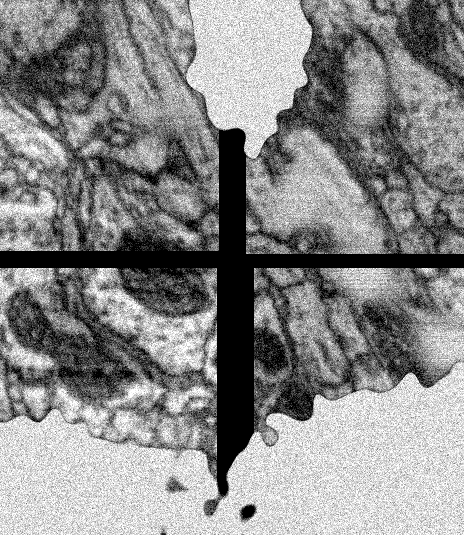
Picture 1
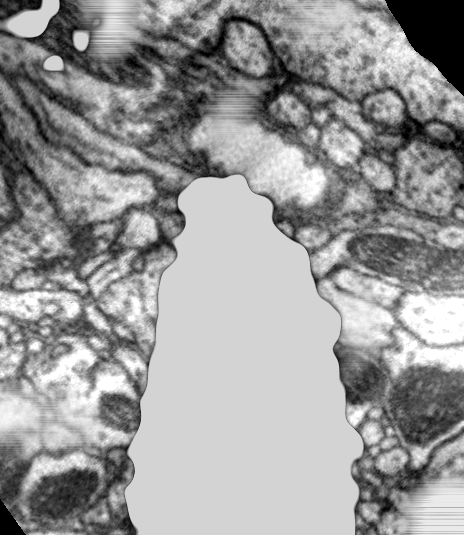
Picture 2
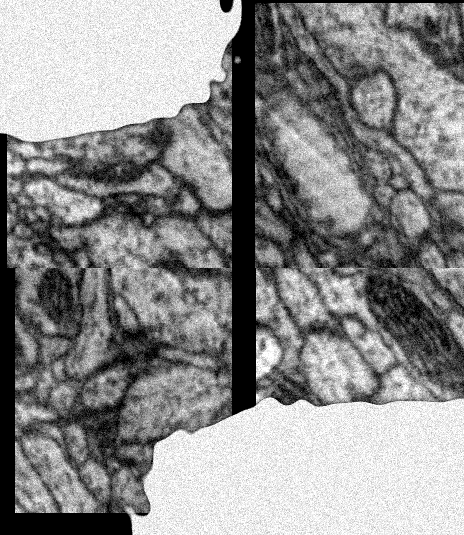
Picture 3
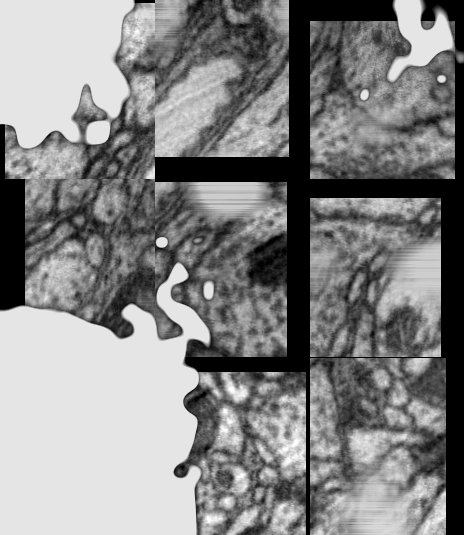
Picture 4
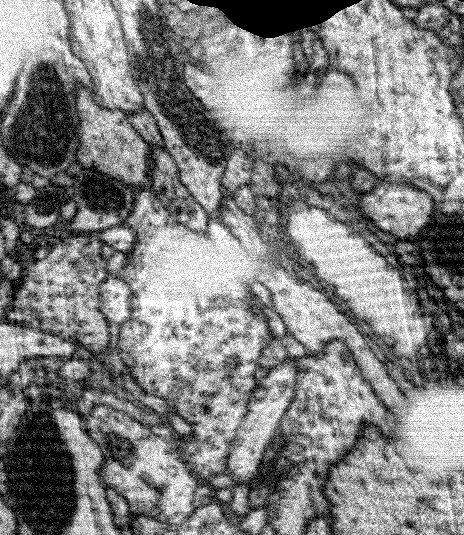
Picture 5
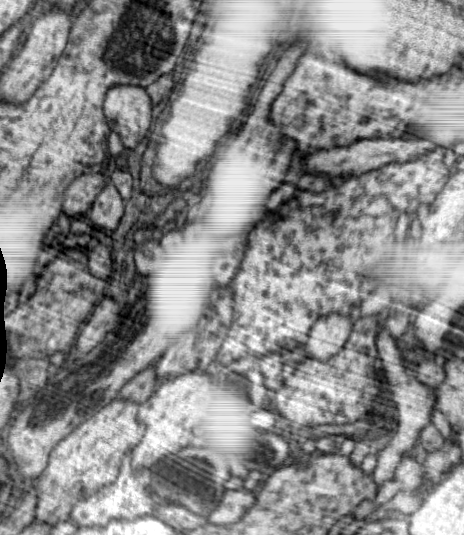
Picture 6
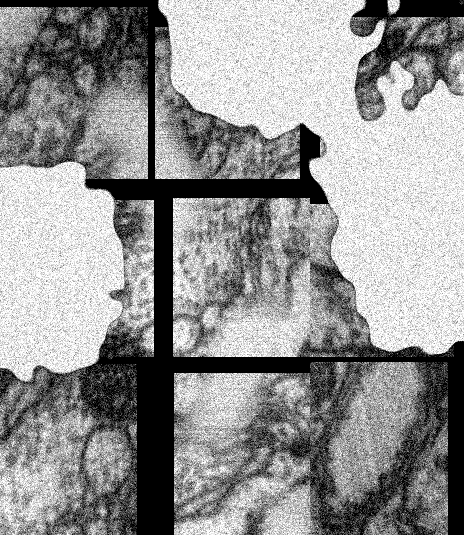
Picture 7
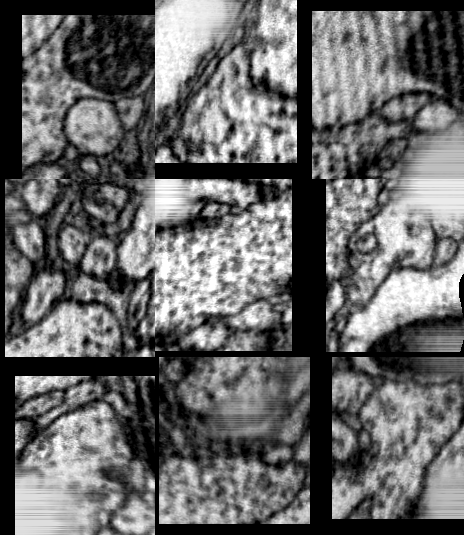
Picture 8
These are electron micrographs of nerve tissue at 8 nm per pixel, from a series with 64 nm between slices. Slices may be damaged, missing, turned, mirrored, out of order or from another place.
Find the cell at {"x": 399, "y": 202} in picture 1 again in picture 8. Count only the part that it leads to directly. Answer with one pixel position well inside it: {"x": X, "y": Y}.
{"x": 39, "y": 194}

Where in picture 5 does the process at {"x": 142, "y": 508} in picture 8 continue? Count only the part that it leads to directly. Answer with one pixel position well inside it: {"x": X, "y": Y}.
{"x": 9, "y": 171}

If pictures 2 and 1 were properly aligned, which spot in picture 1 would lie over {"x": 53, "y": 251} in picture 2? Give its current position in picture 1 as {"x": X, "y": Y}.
{"x": 83, "y": 112}

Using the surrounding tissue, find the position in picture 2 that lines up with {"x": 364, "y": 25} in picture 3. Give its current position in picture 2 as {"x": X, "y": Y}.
{"x": 199, "y": 0}

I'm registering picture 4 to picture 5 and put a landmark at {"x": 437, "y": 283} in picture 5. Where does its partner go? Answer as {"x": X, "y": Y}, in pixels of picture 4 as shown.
{"x": 184, "y": 27}

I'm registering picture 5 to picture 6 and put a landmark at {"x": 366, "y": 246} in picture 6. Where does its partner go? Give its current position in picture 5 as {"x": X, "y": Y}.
{"x": 172, "y": 376}

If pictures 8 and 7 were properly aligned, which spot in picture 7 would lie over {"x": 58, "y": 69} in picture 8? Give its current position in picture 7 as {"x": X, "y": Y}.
{"x": 75, "y": 400}

